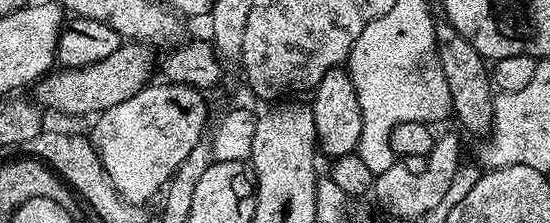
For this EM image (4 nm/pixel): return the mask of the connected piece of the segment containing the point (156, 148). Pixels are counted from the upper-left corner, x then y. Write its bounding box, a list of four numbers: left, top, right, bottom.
[89,82,207,204]

